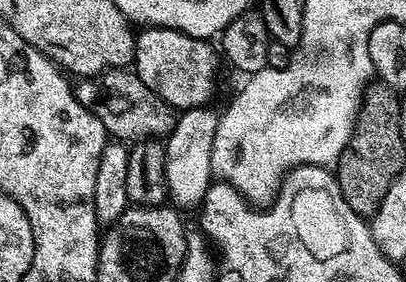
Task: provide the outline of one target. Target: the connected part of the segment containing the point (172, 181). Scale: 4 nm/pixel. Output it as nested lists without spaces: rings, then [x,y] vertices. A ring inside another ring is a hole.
[[[211,107],[184,109],[175,118],[175,126],[170,137],[166,138],[166,157],[164,159],[164,179],[166,196],[172,206],[180,210],[202,206],[207,188],[213,184],[211,172],[211,152],[213,135],[217,135],[219,113]]]

